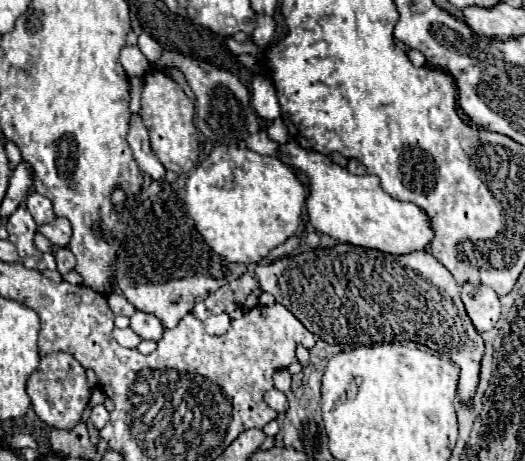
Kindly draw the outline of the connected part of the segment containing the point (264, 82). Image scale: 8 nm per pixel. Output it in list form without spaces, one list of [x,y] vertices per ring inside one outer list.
[[[254,78],[252,80],[252,106],[264,120],[276,120],[282,110],[276,98],[276,90],[268,78]]]

